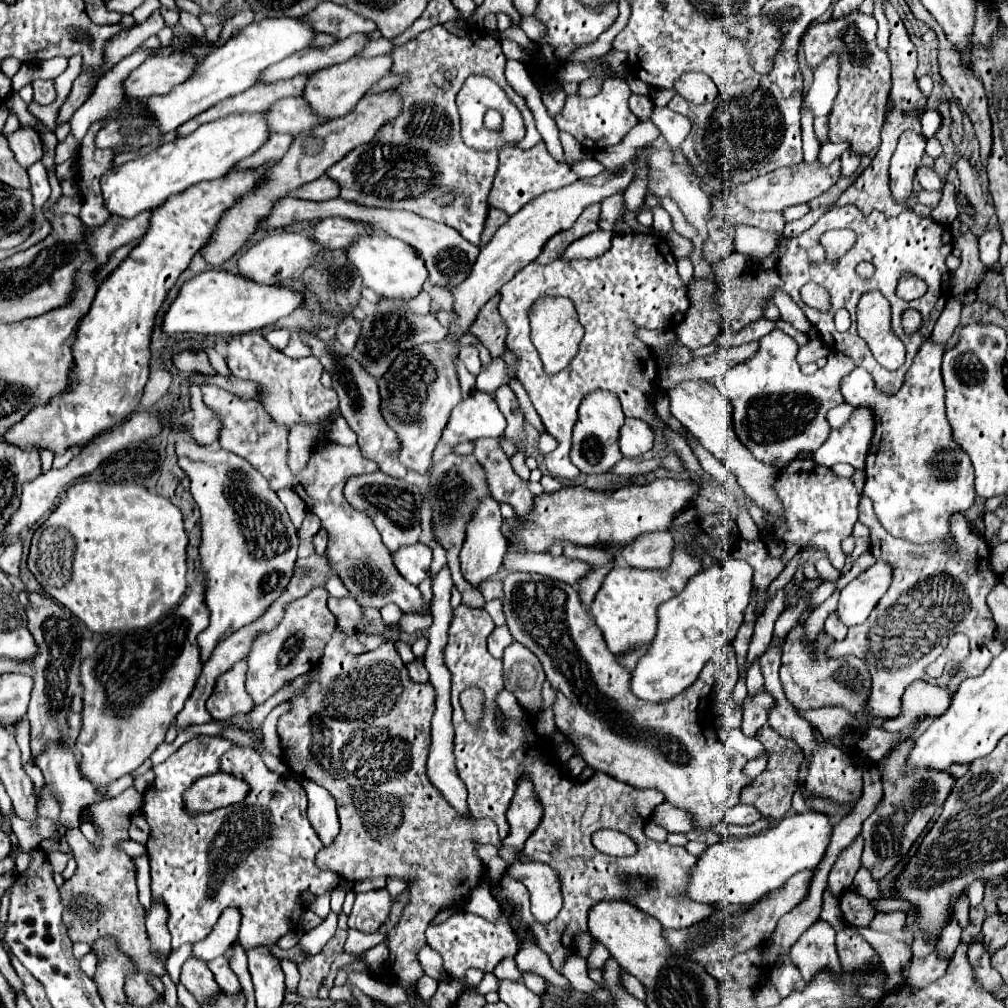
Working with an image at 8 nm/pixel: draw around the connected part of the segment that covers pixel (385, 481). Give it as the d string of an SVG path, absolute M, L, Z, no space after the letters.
M382 471L348 479L344 495L356 509L366 511L372 517L378 533L382 535L384 545L390 549L390 553L396 553L400 547L418 543L418 539L420 539L422 499L420 499L420 491L414 485L408 485L404 479L394 479L386 473L382 473L384 477L380 477L380 473Z

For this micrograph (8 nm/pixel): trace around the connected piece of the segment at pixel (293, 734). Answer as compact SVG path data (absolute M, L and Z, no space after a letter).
M334 633L334 637L330 639L330 643L326 645L326 651L318 663L316 669L312 669L306 677L306 687L302 693L294 695L290 699L290 711L284 713L280 719L278 719L278 735L282 739L282 749L284 749L284 761L290 765L290 769L294 773L300 773L302 777L322 785L324 789L330 791L330 795L336 799L336 805L338 805L338 817L340 817L340 833L338 837L334 839L332 845L324 847L318 855L318 865L322 869L330 869L334 873L338 873L342 879L346 881L366 881L366 879L376 879L376 877L400 877L406 881L408 885L408 891L410 891L410 901L406 905L399 922L389 930L388 936L388 949L390 949L390 971L398 977L400 981L400 987L406 989L408 993L408 1001L410 1005L416 1005L416 999L418 993L416 993L416 981L424 975L422 967L420 967L420 961L418 961L418 951L422 947L426 947L426 927L432 923L432 919L438 915L440 907L444 907L448 901L464 901L466 895L470 893L470 889L480 881L480 875L484 871L482 867L482 861L476 857L474 853L474 843L490 843L494 847L500 847L500 839L498 839L498 829L496 825L490 821L490 819L476 819L476 821L466 821L464 817L460 817L452 807L450 803L440 795L440 791L436 791L436 787L432 787L432 783L428 783L426 779L426 761L428 761L428 747L430 747L430 719L432 719L432 713L434 713L434 687L428 687L424 683L416 683L410 679L408 675L408 669L406 665L402 663L398 651L396 651L396 639L390 639L386 641L384 645L380 645L378 649L374 651L368 651L368 653L362 653L362 655L352 655L348 651L344 651L342 643L344 641L344 635L342 633Z

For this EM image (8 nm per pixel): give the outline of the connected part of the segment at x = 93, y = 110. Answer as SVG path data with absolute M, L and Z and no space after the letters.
M134 51L132 55L124 57L116 67L112 67L112 71L108 71L96 85L92 97L74 113L74 117L70 119L70 133L76 137L76 141L80 143L88 131L88 127L96 121L106 117L106 113L110 113L116 105L122 103L124 99L124 91L120 91L120 83L148 57L148 51Z

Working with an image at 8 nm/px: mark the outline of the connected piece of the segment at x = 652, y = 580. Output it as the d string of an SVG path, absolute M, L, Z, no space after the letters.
M676 543L672 563L664 571L640 571L636 567L632 569L624 565L614 567L606 575L596 599L590 605L594 621L600 627L608 649L614 655L620 655L634 647L650 643L652 635L656 635L656 607L678 595L686 587L686 581L700 569L702 559L696 557L684 543Z

